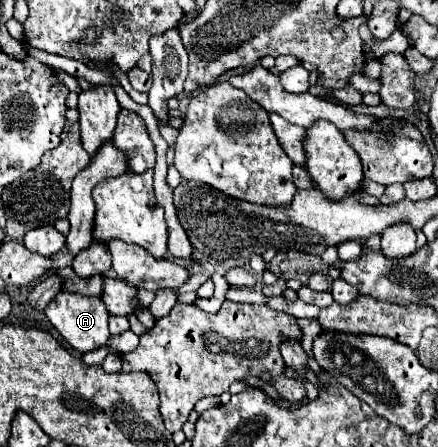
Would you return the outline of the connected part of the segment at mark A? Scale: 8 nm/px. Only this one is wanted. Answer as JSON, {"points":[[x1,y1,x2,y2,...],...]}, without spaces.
{"points":[[59,292,49,302,49,306,45,308,45,316,57,328,57,332,65,338,65,342,73,350,77,350,81,354,105,346,107,340,109,340,109,336,111,336,111,332,107,328,109,312,107,312,107,308,105,308,105,304,103,304,101,298,83,296,83,294,71,294,71,292]]}

